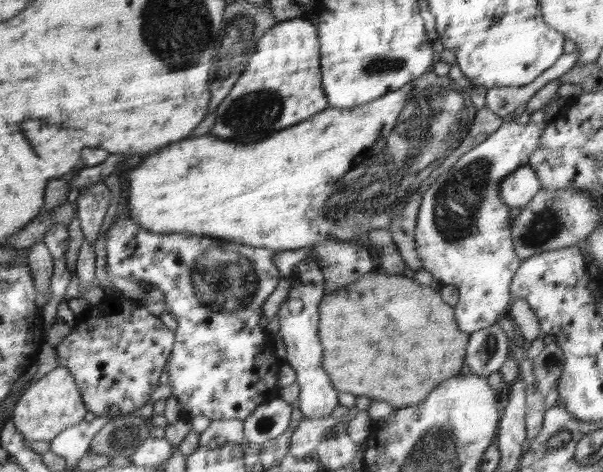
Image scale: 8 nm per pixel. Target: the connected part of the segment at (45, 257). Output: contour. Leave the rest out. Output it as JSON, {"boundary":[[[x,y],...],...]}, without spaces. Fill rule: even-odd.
{"boundary":[[[44,242],[33,243],[27,248],[28,267],[32,271],[37,293],[47,295],[53,277],[53,259]]]}

